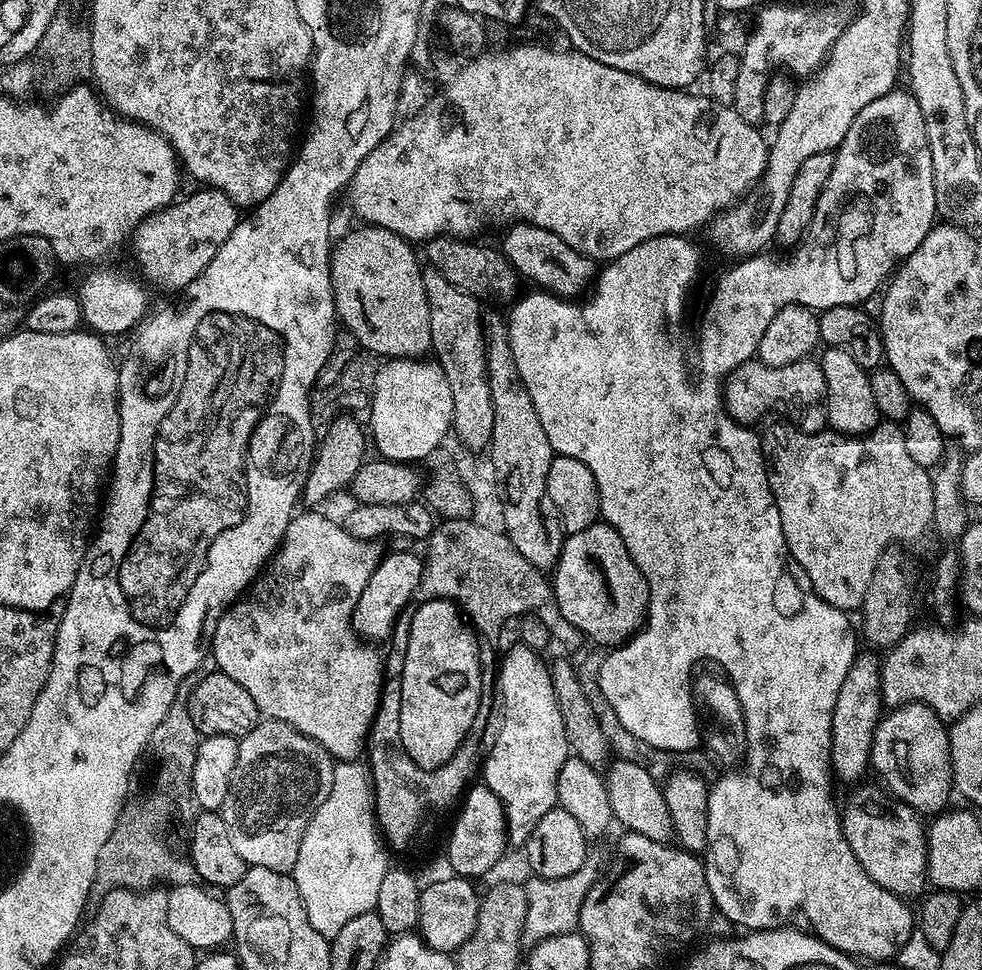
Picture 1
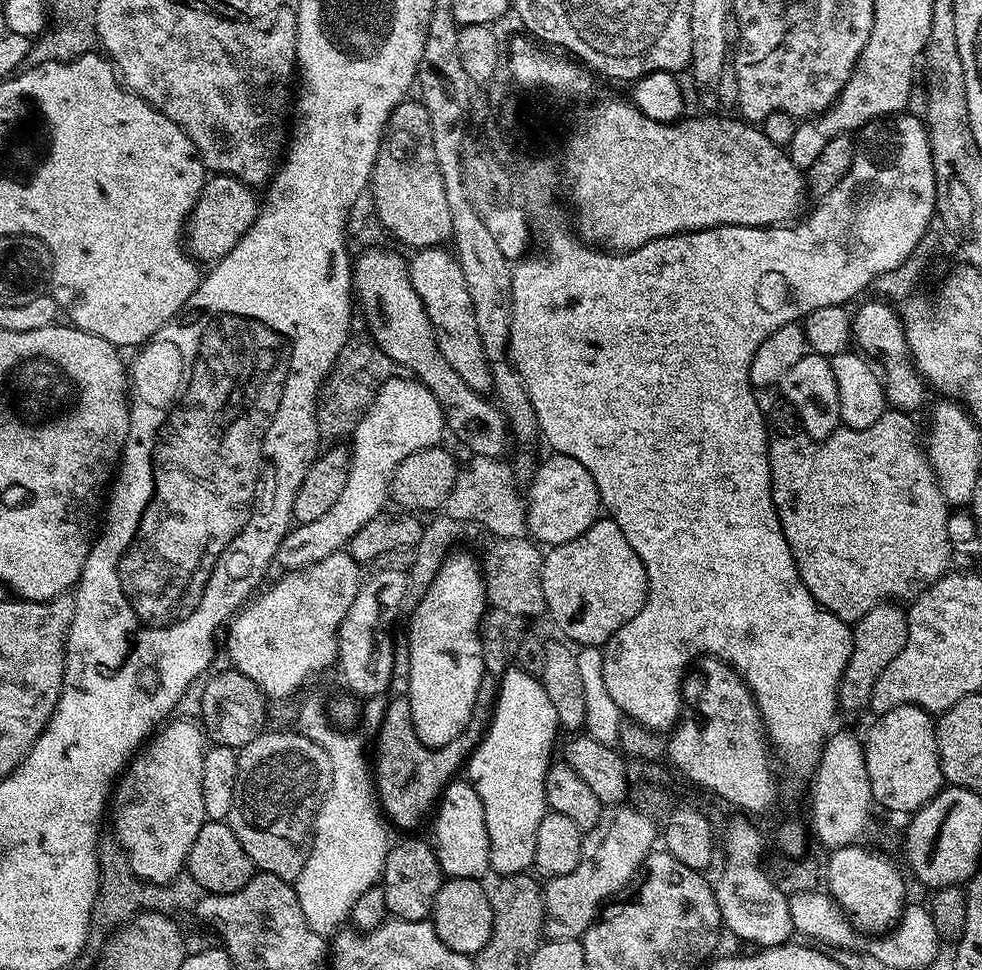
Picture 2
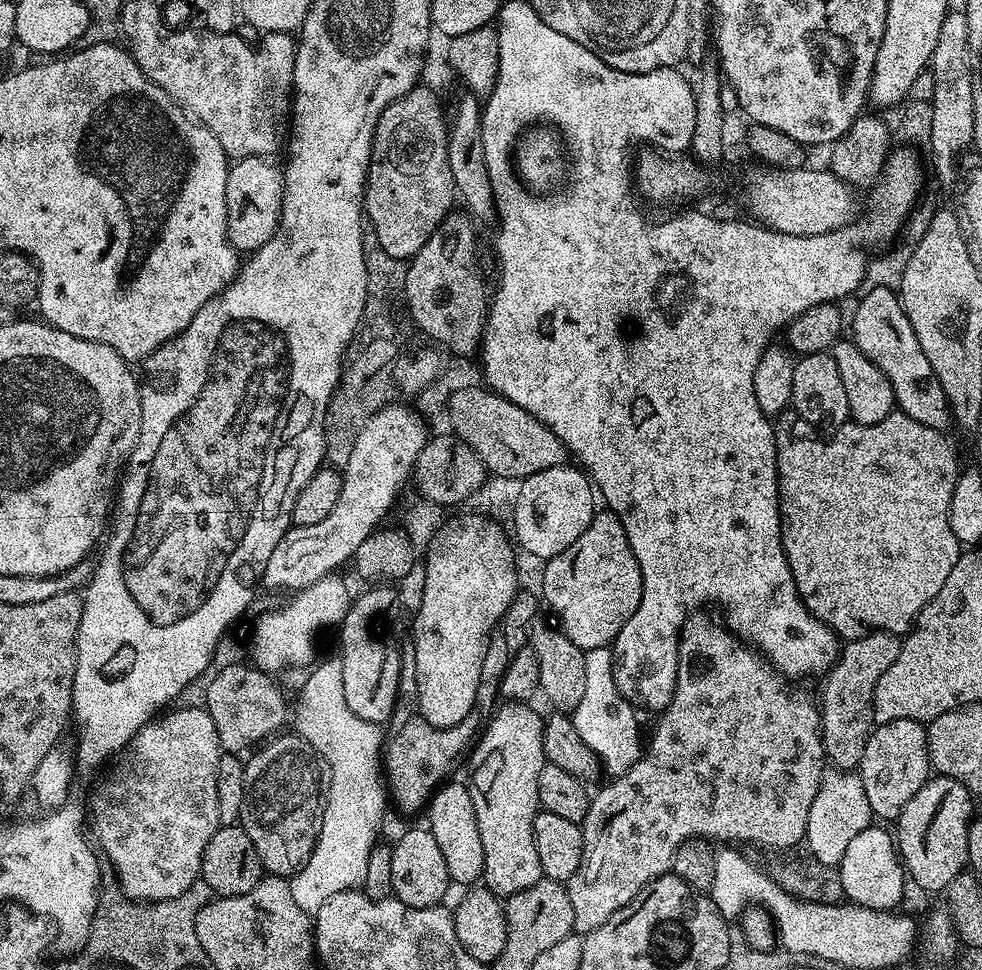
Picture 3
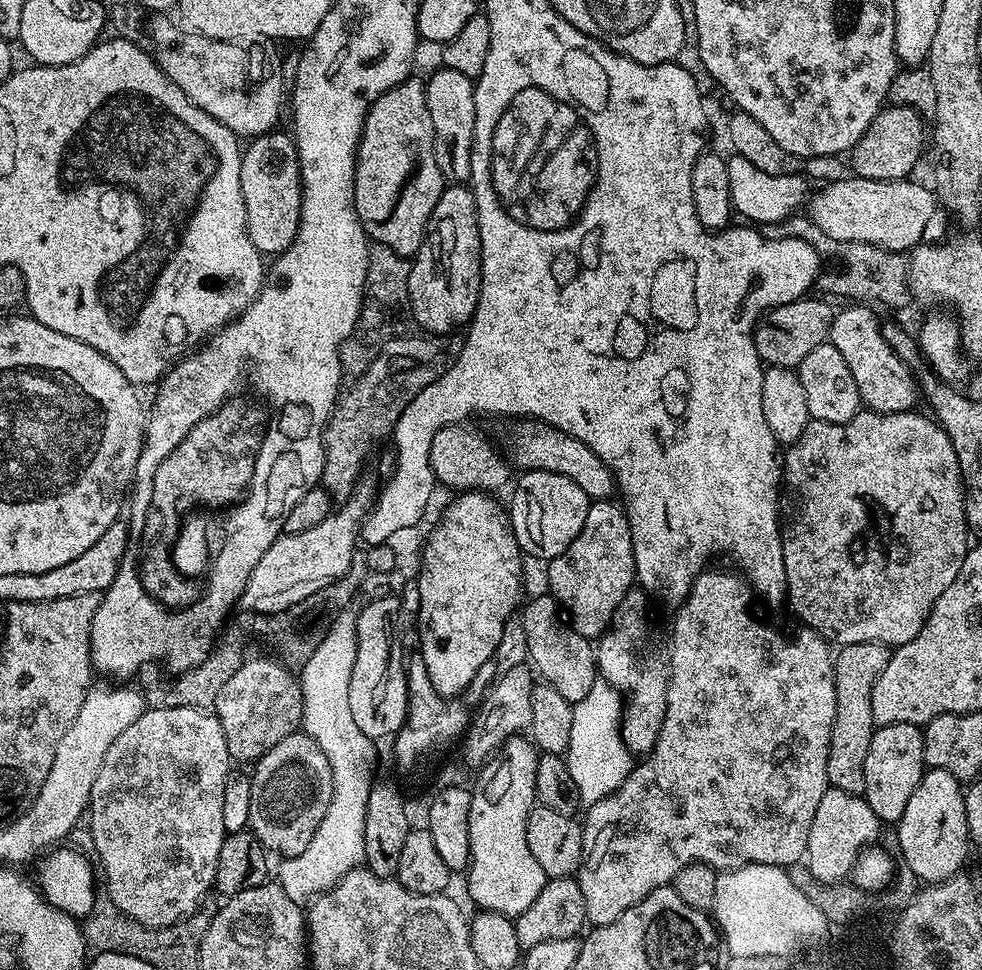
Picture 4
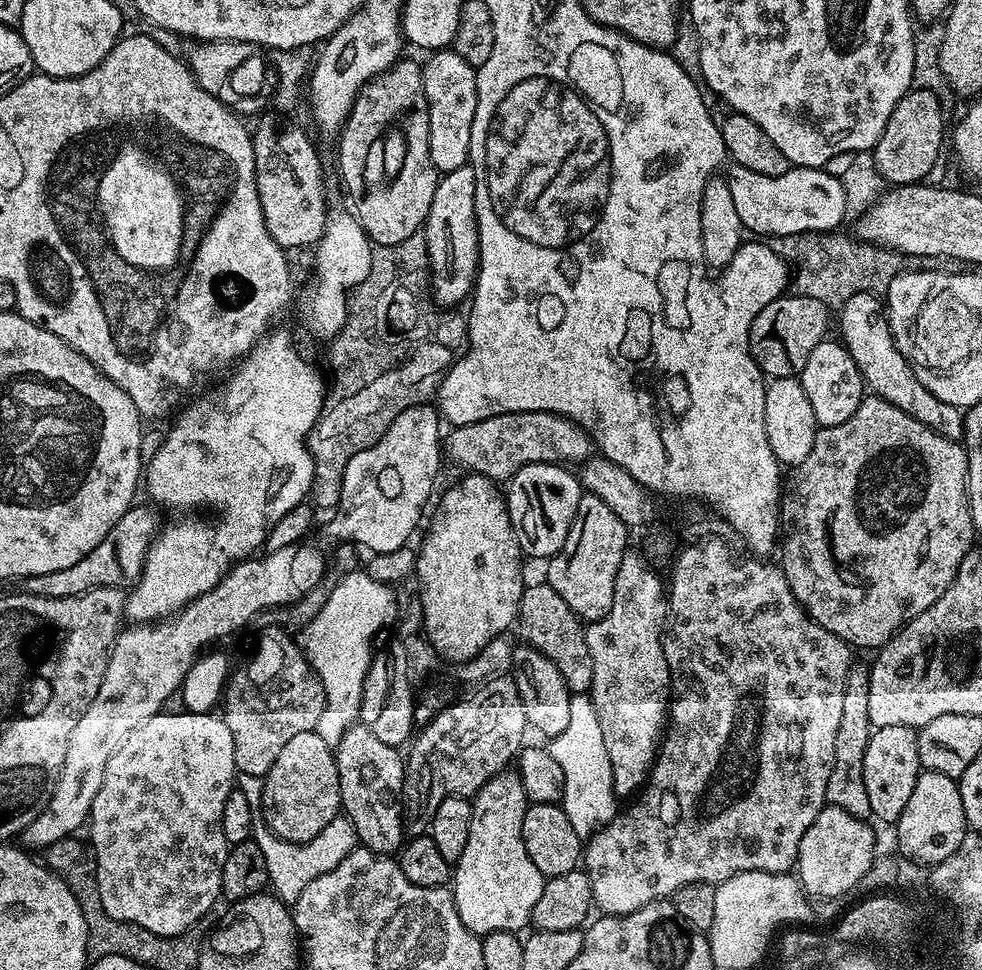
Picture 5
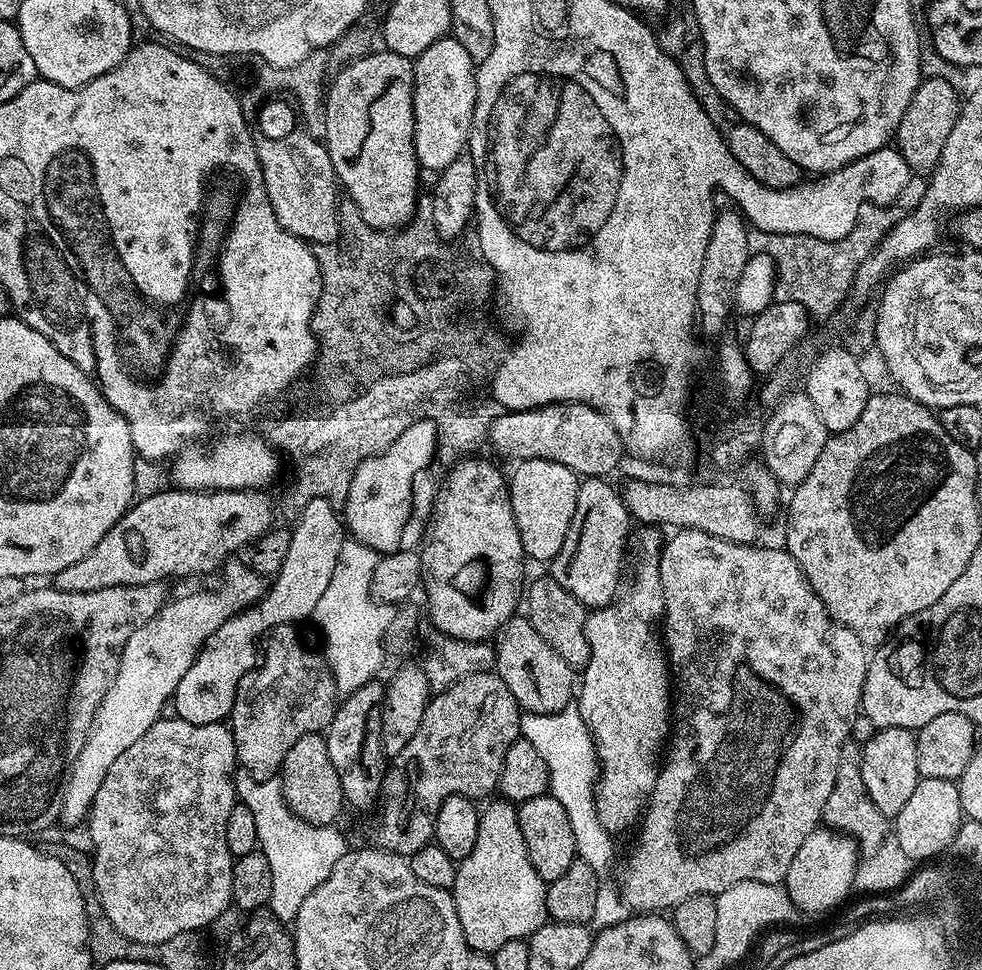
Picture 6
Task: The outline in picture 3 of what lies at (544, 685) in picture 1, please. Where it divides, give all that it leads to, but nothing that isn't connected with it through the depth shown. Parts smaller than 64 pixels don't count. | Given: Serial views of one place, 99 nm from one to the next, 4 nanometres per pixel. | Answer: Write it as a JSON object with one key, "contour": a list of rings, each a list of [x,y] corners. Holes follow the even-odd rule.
{"contour":[[[504,702],[497,710],[496,717],[492,721],[488,720],[478,743],[471,749],[472,754],[472,780],[468,784],[470,798],[474,802],[474,818],[478,818],[478,835],[482,837],[482,858],[484,859],[483,883],[495,896],[507,898],[522,890],[534,886],[542,878],[540,863],[538,862],[538,850],[534,850],[534,818],[537,812],[541,811],[540,799],[538,798],[538,774],[542,774],[545,766],[544,747],[542,746],[542,730],[544,729],[545,717],[539,716],[528,702]]]}

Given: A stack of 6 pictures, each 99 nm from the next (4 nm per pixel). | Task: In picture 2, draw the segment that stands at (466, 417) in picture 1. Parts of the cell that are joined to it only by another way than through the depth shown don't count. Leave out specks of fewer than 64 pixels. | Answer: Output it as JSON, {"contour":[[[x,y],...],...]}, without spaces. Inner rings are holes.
{"contour":[[[447,247],[421,248],[411,257],[408,273],[410,282],[414,282],[414,290],[418,290],[418,298],[422,298],[422,306],[426,306],[426,314],[436,331],[436,345],[442,350],[442,358],[454,366],[454,374],[470,386],[470,390],[492,392],[492,366],[486,358],[486,350],[482,350],[482,338],[478,338],[478,326],[474,322],[474,302],[470,302],[470,290],[466,290],[466,278],[462,278],[462,266],[459,259]]]}

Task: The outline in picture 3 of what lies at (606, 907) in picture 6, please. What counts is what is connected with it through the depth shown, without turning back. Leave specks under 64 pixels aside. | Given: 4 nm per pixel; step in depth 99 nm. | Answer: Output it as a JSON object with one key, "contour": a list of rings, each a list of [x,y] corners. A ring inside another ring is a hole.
{"contour":[[[589,648],[584,653],[586,658],[586,691],[582,694],[582,702],[573,708],[570,715],[572,725],[578,730],[578,738],[590,746],[590,750],[595,754],[601,769],[605,768],[609,772],[609,777],[621,776],[634,762],[638,762],[642,755],[642,740],[640,744],[640,724],[636,721],[637,709],[618,690],[614,680],[614,670],[612,669],[612,649]]]}

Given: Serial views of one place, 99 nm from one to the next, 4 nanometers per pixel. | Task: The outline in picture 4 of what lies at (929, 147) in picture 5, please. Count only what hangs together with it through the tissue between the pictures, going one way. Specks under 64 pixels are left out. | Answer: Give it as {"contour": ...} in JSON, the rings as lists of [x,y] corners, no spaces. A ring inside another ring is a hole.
{"contour":[[[908,105],[881,108],[866,134],[862,134],[860,141],[852,147],[851,171],[867,180],[903,180],[911,177],[920,155],[926,152],[924,122],[925,117]]]}

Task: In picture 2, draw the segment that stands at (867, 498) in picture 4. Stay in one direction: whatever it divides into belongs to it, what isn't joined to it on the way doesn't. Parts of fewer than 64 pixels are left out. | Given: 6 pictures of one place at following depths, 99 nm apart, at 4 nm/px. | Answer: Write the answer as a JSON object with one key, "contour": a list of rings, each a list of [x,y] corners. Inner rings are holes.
{"contour":[[[779,402],[772,409],[767,409],[766,423],[768,425],[768,465],[772,475],[772,505],[776,508],[776,513],[780,519],[780,525],[784,531],[786,542],[790,546],[792,556],[796,559],[798,574],[802,582],[810,590],[810,594],[816,601],[824,607],[827,612],[833,612],[840,620],[845,622],[855,622],[861,620],[866,613],[874,610],[879,604],[885,602],[904,602],[909,598],[929,588],[934,580],[939,580],[941,576],[949,571],[948,559],[954,552],[954,545],[948,540],[946,534],[946,522],[950,506],[944,501],[942,490],[936,481],[936,475],[932,469],[931,462],[928,461],[925,449],[922,447],[922,436],[916,433],[916,424],[911,415],[907,412],[897,412],[895,410],[885,410],[882,418],[874,422],[866,430],[854,430],[843,426],[837,428],[830,438],[825,440],[812,440],[804,433],[803,428],[794,423],[794,409],[787,402]]]}

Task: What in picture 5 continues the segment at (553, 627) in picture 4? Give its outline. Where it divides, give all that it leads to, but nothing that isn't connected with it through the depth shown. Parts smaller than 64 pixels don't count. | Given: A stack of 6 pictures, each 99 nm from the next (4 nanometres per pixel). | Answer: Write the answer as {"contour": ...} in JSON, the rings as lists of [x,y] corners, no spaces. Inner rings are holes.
{"contour":[[[547,582],[527,585],[520,599],[517,627],[527,647],[537,648],[562,674],[569,692],[584,694],[589,691],[593,681],[593,663],[590,658],[590,649],[584,637],[585,629],[578,616],[566,605],[562,596]]]}

